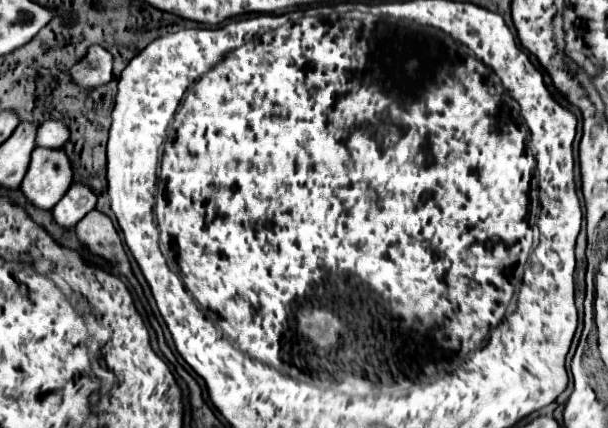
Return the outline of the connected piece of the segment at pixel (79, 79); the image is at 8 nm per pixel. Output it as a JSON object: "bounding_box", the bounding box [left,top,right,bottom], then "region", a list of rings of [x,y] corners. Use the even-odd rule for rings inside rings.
{"bounding_box":[73,46,113,88],"region":[[[91,46],[87,56],[73,66],[73,82],[77,82],[83,88],[97,88],[101,84],[107,84],[113,78],[113,56],[101,48],[101,46]]]}

